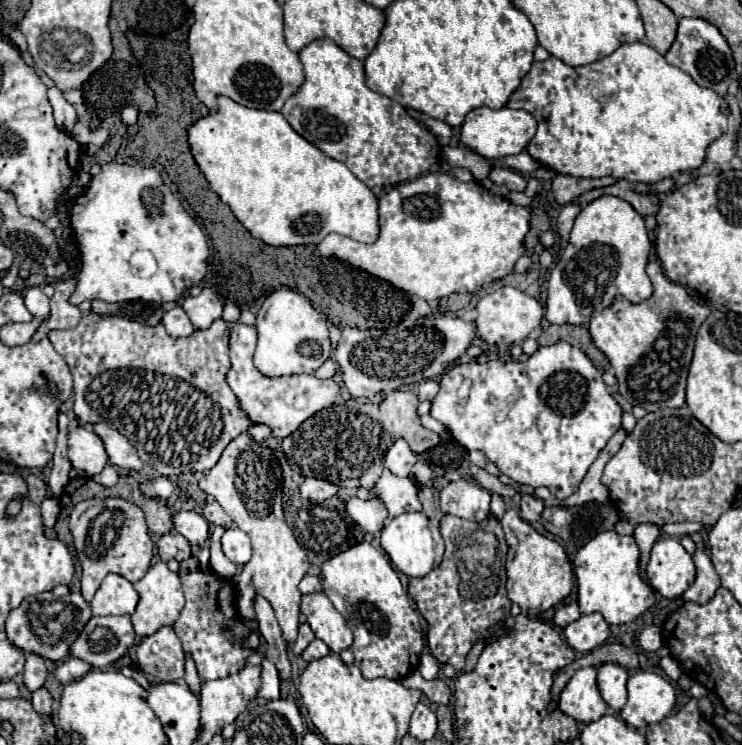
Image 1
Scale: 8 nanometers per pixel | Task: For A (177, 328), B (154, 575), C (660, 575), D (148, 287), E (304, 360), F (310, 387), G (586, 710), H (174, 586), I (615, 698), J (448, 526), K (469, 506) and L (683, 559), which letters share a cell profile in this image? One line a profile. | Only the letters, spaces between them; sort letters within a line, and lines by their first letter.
A
B H
C L
D
E
F
G
I
J
K

